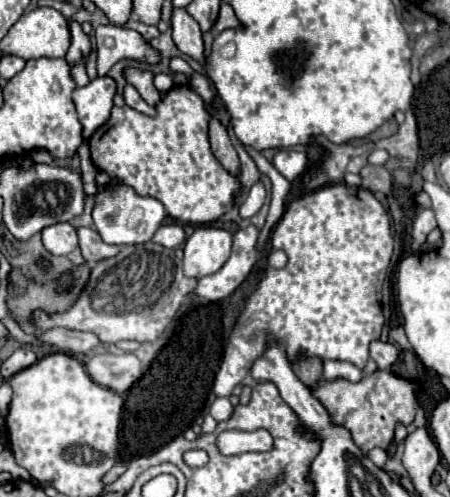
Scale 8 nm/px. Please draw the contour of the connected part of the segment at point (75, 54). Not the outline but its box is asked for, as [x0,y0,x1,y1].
[65,20,91,64]

